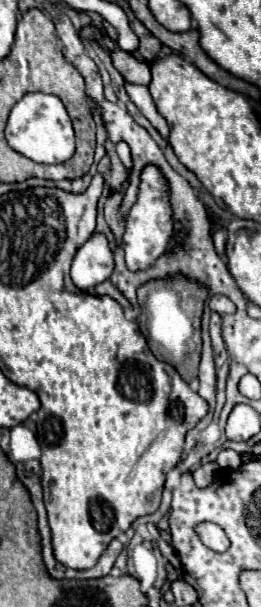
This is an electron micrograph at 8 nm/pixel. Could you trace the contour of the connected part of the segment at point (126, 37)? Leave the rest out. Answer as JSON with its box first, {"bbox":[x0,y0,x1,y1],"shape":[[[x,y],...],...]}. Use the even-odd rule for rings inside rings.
{"bbox":[118,24,138,52],"shape":[[[128,24],[118,26],[118,44],[126,52],[134,52],[138,48],[138,36],[130,30]]]}

